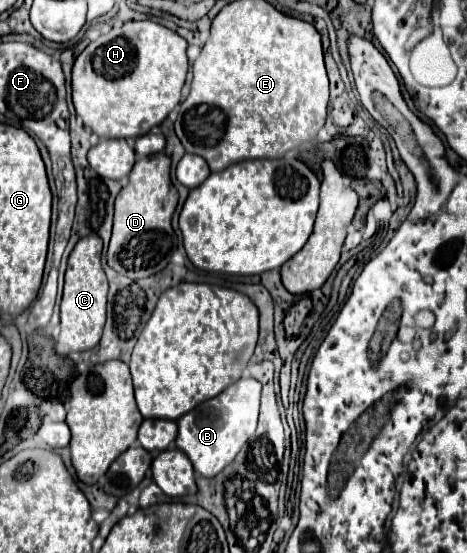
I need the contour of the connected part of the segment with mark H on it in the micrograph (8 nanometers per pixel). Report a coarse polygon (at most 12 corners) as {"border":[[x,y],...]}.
{"border":[[133,20],[75,60],[77,116],[139,138],[181,100],[185,38]]}

